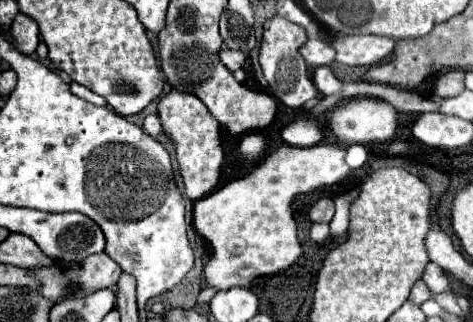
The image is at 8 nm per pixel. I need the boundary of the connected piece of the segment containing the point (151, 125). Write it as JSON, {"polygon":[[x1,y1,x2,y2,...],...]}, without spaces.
{"polygon":[[149,114,143,122,143,130,149,134,149,136,157,136,161,132,161,120,157,114]]}

